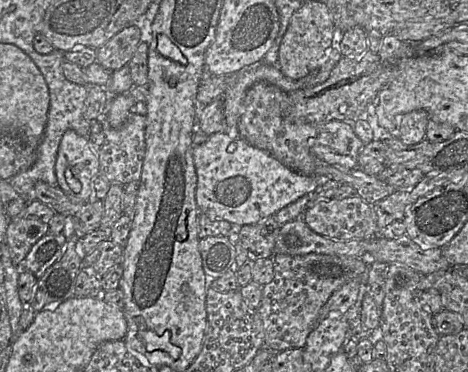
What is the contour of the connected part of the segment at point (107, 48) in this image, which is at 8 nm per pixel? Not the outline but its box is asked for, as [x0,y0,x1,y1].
[96,25,141,71]

